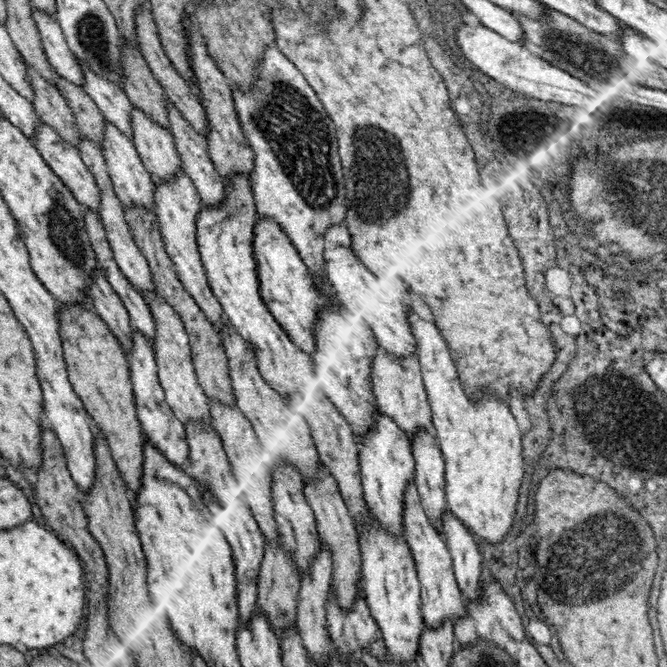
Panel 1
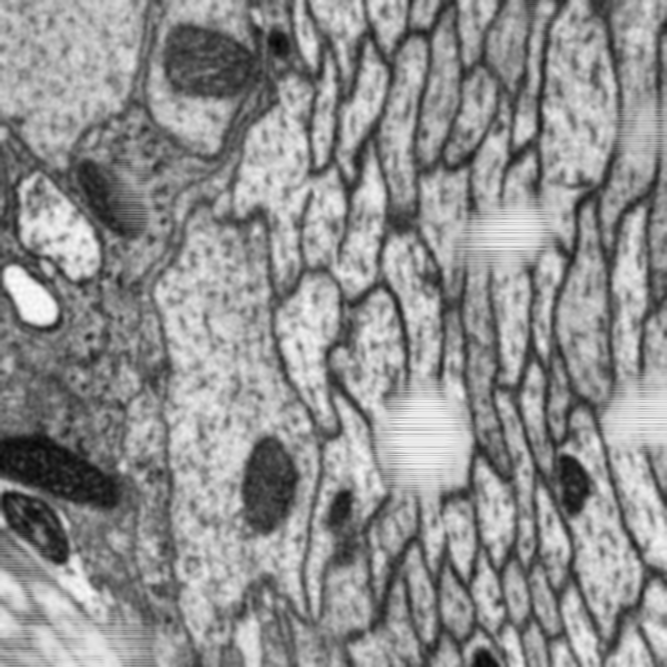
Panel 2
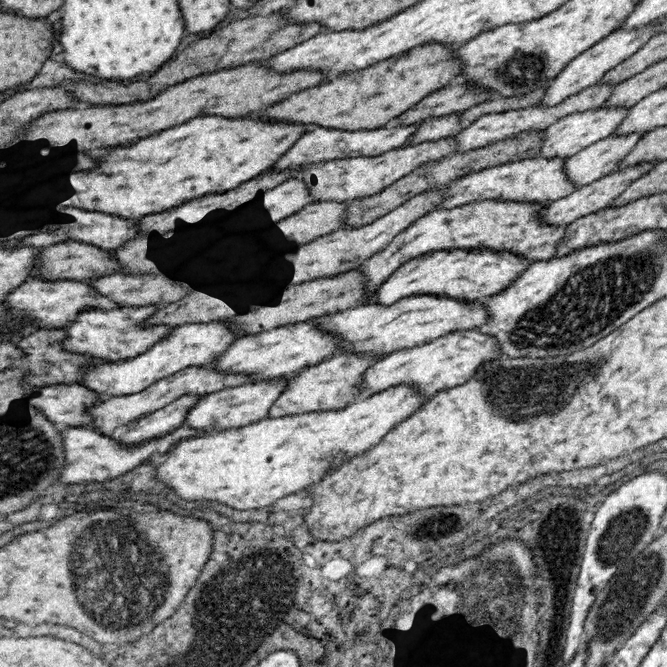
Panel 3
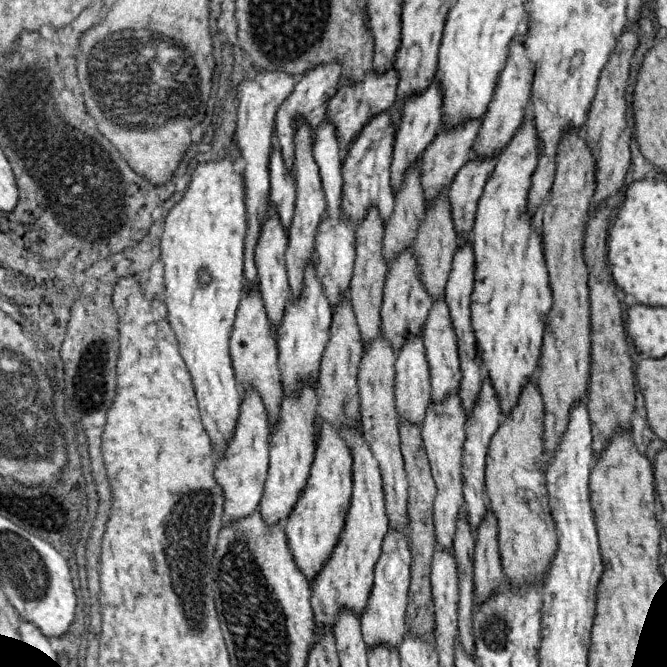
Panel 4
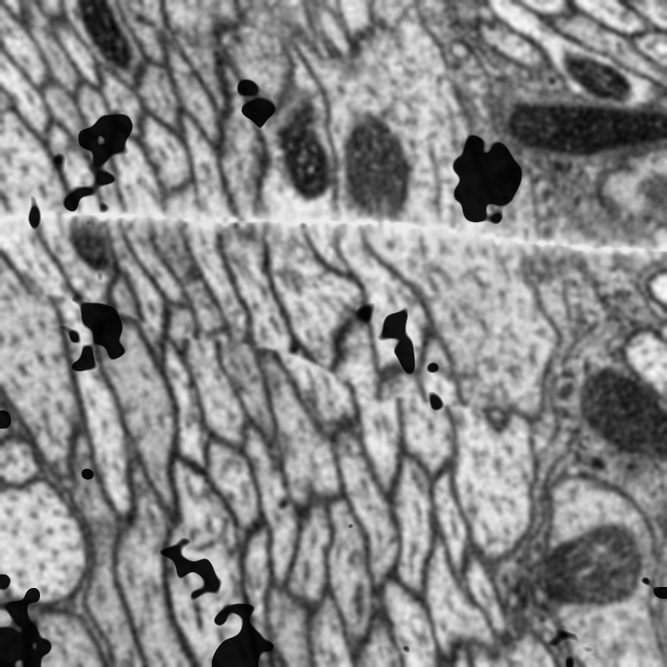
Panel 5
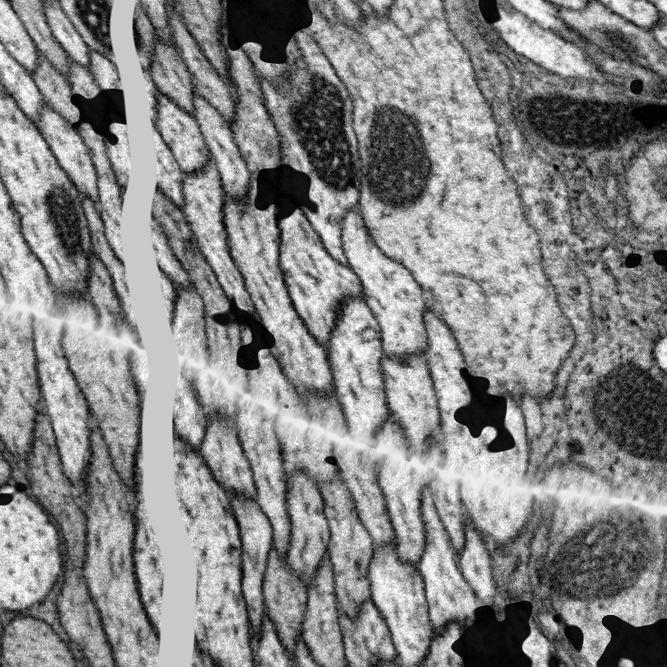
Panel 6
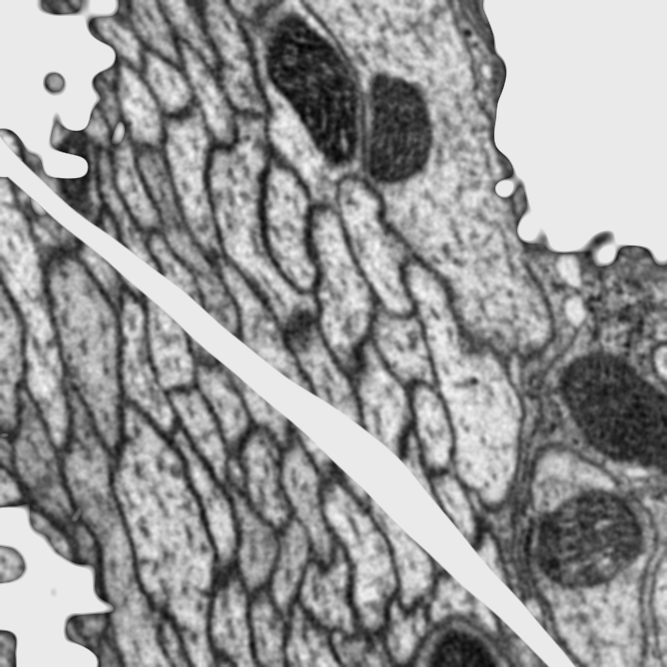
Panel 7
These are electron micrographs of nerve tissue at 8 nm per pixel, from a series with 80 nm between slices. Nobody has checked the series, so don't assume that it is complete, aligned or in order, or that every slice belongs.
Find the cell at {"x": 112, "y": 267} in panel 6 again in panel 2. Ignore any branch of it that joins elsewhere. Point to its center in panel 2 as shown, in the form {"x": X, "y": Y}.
{"x": 531, "y": 394}

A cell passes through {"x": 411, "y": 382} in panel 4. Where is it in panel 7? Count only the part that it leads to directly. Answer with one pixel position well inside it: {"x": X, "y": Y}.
{"x": 227, "y": 406}

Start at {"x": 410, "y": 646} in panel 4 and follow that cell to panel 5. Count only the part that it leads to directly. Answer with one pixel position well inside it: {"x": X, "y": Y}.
{"x": 140, "y": 189}

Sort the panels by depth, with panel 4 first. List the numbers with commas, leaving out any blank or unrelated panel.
4, 3, 7, 1, 6, 5, 2

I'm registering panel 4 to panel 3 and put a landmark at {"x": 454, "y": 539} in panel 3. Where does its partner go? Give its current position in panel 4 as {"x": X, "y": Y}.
{"x": 70, "y": 403}

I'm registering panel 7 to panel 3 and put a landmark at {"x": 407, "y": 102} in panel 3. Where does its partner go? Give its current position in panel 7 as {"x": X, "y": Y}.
{"x": 91, "y": 279}

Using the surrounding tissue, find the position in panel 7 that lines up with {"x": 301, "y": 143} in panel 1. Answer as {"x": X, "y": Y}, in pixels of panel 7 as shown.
{"x": 325, "y": 102}

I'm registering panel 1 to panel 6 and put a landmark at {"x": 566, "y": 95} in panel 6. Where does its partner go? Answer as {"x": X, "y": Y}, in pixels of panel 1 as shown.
{"x": 543, "y": 116}

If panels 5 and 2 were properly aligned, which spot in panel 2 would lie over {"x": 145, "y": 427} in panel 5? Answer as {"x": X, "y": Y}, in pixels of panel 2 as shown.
{"x": 590, "y": 310}

